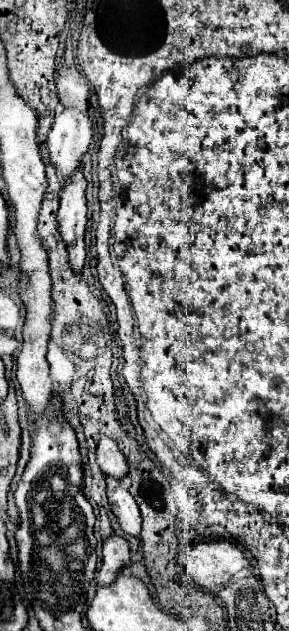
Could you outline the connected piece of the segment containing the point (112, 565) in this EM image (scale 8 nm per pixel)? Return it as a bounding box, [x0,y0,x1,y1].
[98,535,130,585]

